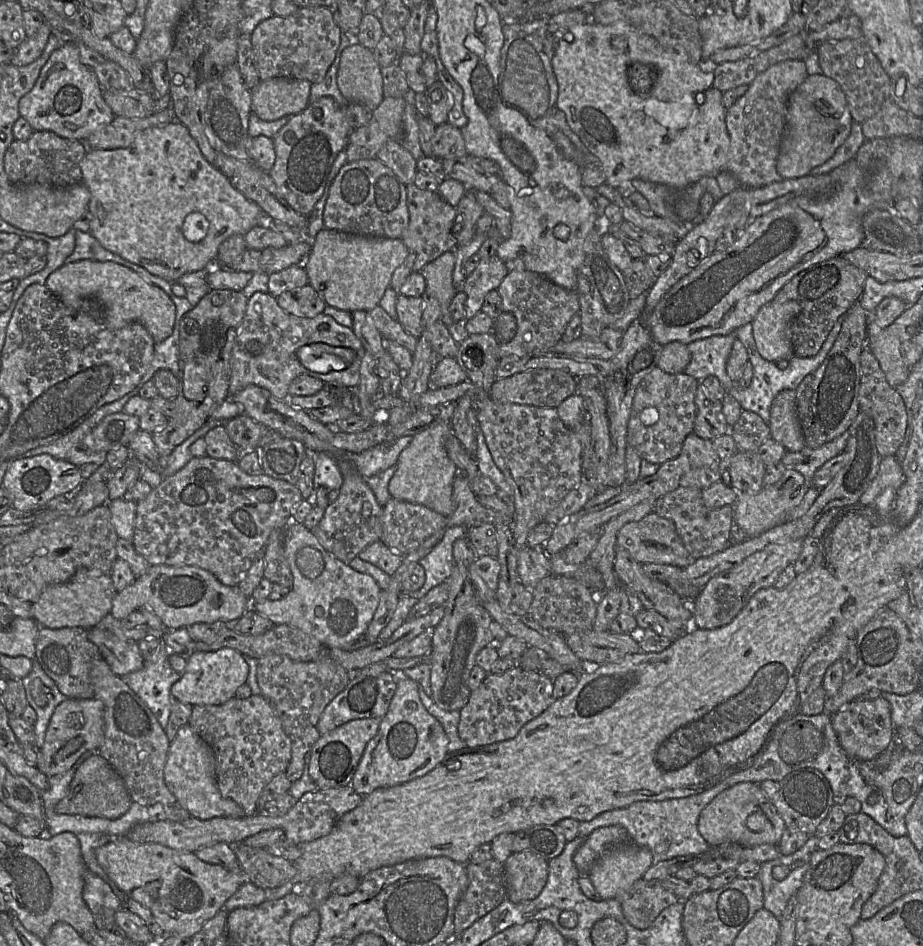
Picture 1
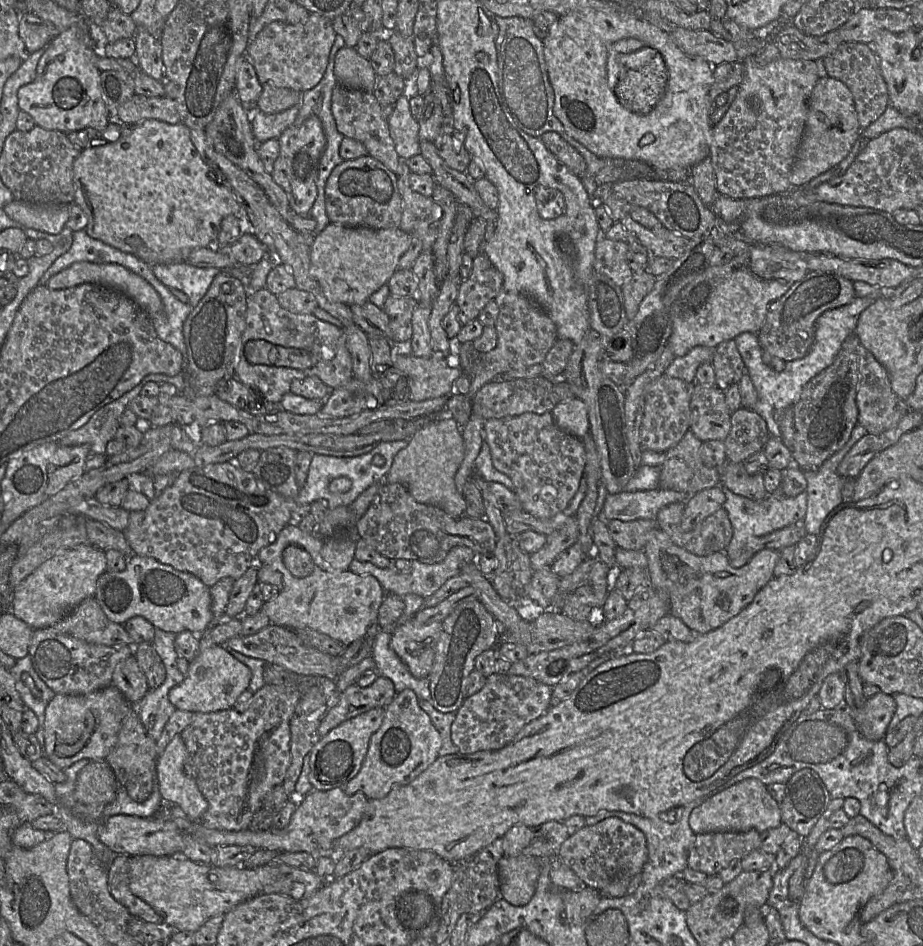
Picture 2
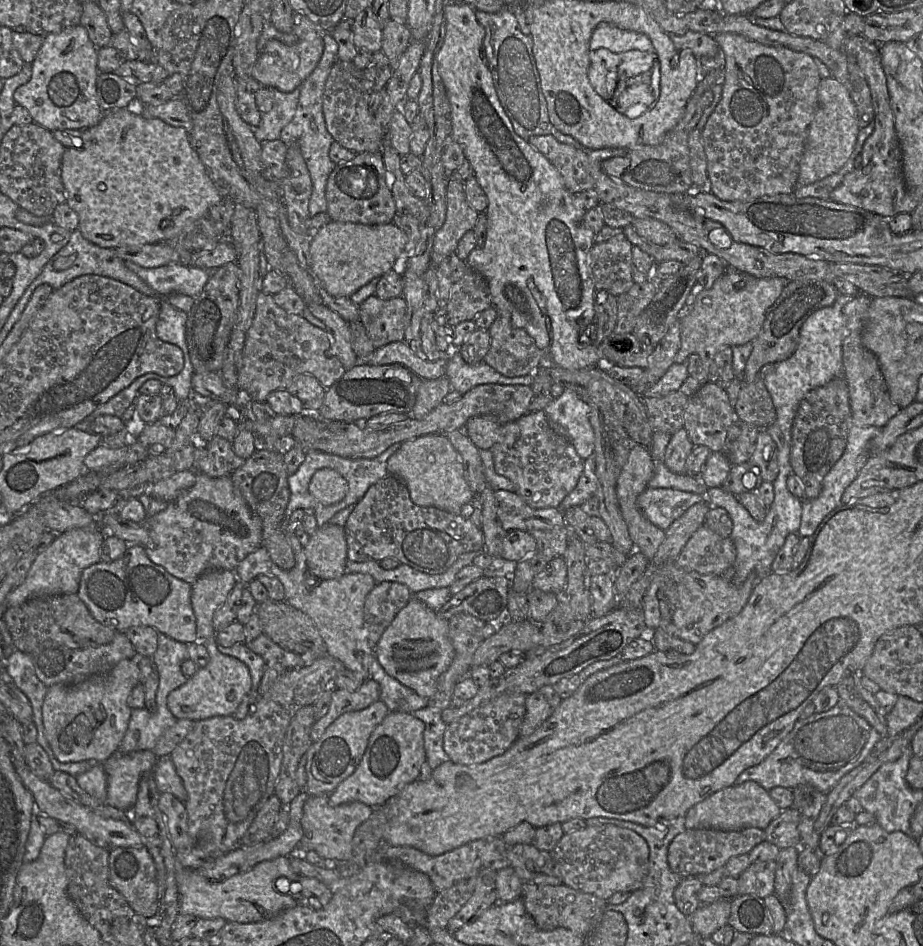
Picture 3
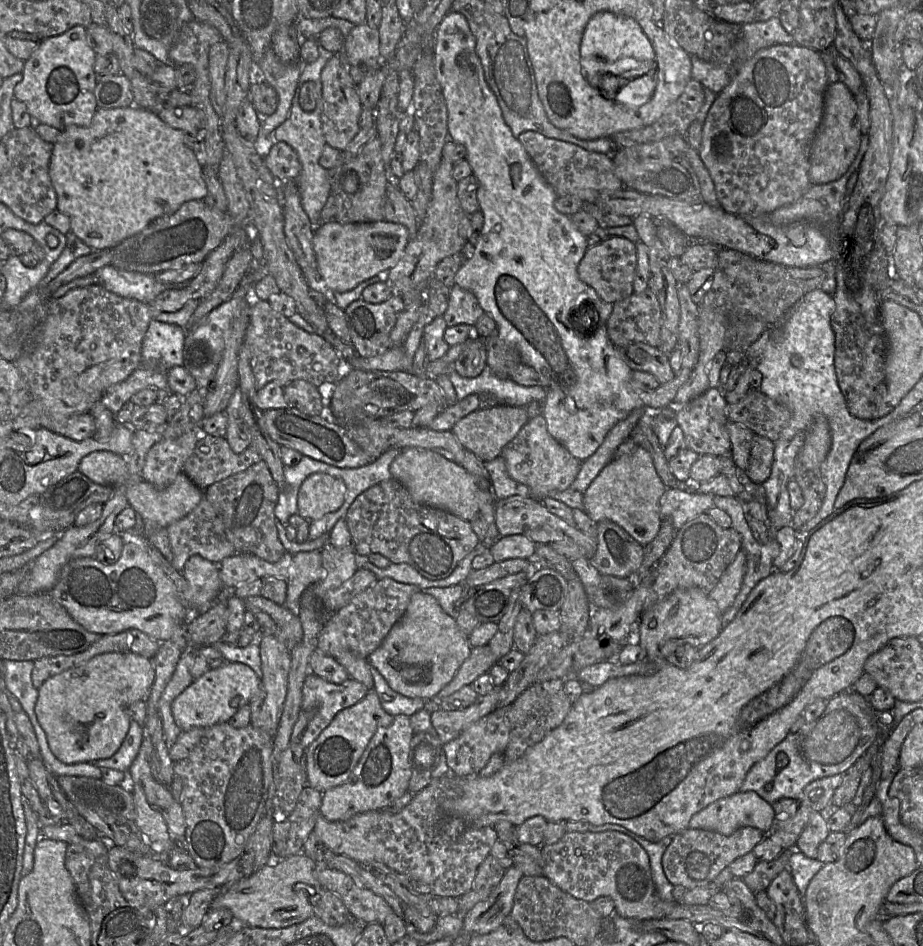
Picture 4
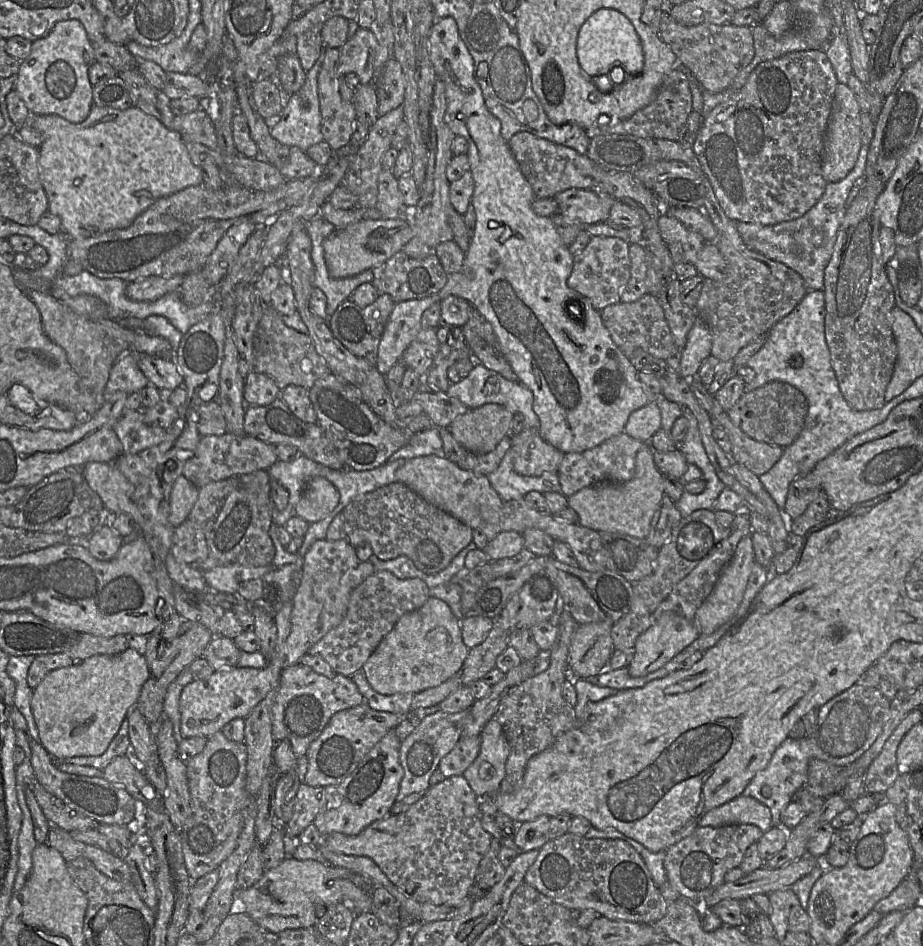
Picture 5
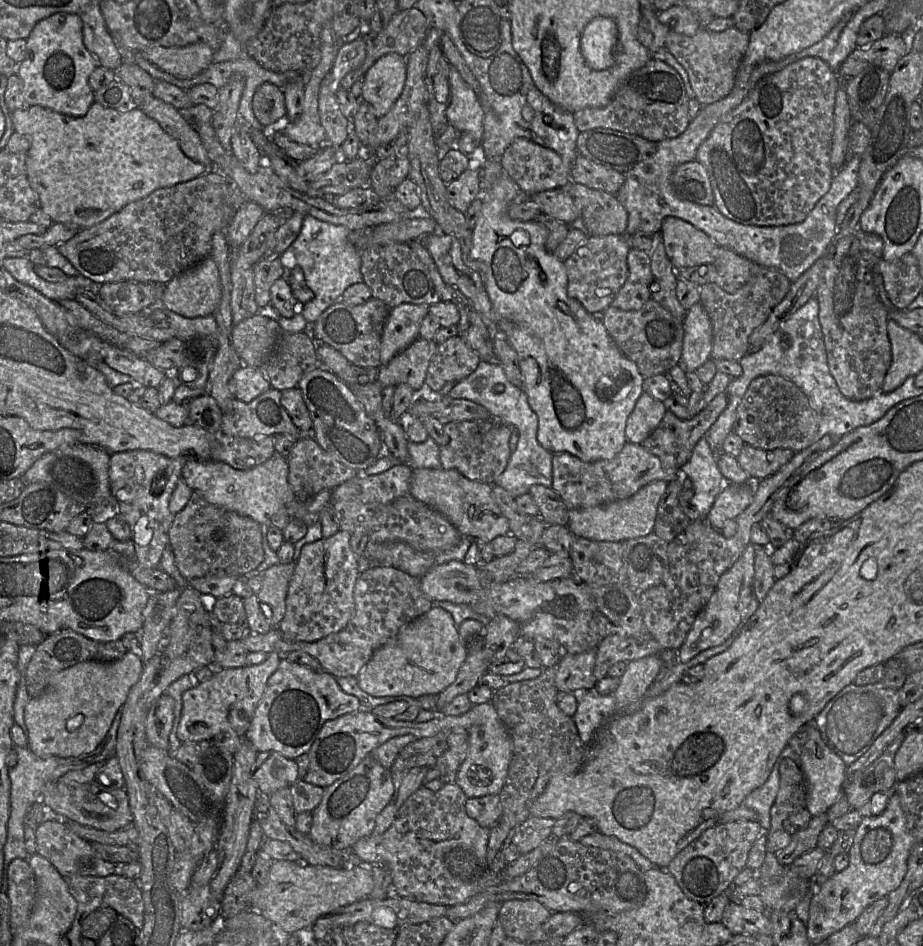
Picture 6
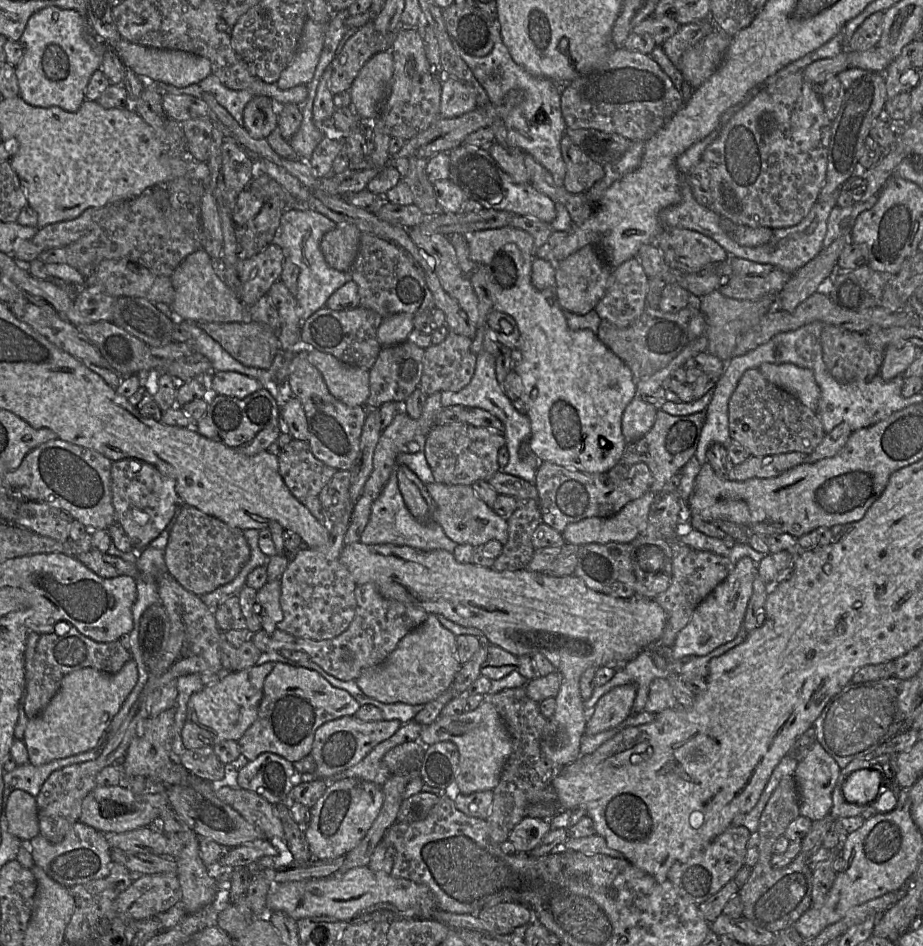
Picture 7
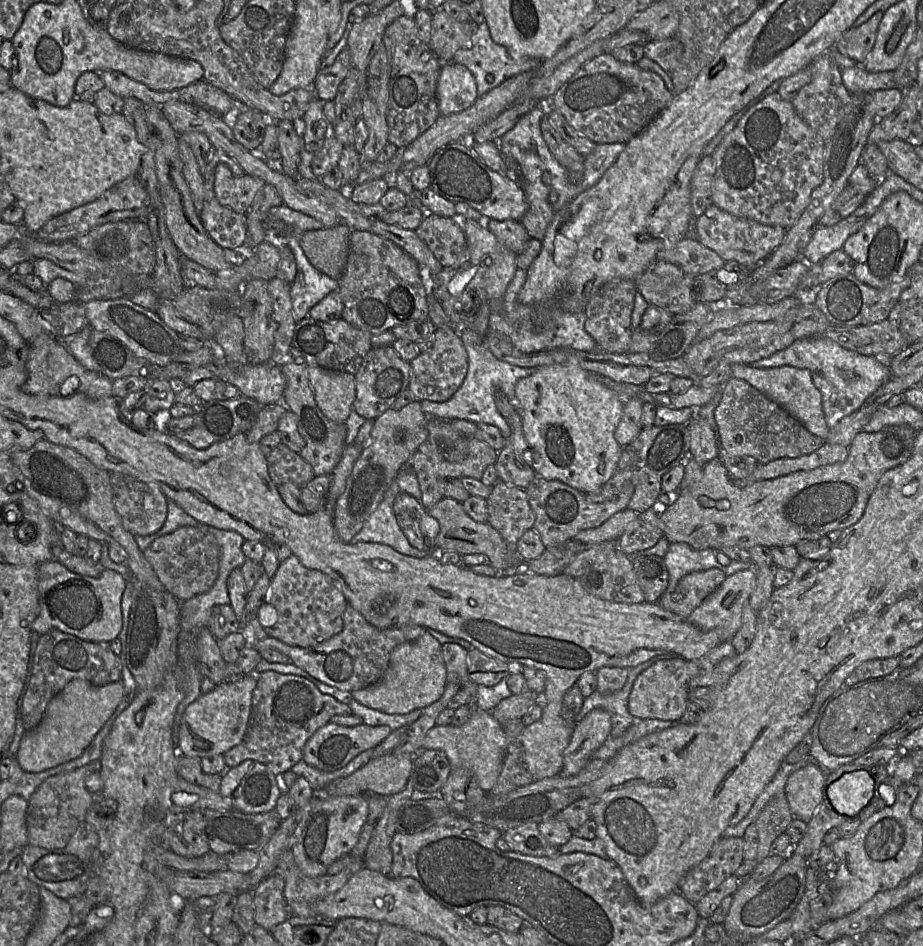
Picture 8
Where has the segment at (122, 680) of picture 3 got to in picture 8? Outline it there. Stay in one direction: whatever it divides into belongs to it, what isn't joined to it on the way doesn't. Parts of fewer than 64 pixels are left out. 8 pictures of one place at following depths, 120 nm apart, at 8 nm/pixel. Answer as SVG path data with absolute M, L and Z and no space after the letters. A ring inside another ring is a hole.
M83 679L69 681L48 703L40 723L25 731L15 757L21 768L25 772L41 772L79 757L114 713L123 695L121 679L100 686Z

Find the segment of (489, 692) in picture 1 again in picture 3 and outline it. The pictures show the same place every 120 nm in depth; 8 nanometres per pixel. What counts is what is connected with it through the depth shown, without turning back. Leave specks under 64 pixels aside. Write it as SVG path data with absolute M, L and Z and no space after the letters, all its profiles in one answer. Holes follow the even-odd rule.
M502 694L447 725L443 747L456 764L470 765L486 762L504 754L519 737L526 713L526 694Z

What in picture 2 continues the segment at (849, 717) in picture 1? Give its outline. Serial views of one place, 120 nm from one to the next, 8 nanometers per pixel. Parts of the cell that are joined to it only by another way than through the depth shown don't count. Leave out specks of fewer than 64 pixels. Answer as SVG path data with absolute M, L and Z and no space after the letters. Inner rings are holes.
M880 691L866 699L862 707L851 709L850 713L859 733L868 740L878 741L884 740L895 710L893 696Z

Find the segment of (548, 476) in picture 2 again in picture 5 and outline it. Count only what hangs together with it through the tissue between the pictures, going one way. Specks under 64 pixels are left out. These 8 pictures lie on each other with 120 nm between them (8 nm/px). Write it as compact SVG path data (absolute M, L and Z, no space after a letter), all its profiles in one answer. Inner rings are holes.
M523 429L519 434L511 436L511 448L515 452L514 470L522 476L541 476L546 472L557 472L564 453L546 442L539 431Z

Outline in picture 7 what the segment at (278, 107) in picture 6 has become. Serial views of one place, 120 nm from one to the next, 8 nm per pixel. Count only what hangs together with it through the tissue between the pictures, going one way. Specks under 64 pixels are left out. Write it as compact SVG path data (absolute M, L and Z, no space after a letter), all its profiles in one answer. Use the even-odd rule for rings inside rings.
M256 96L244 109L243 127L254 138L267 138L278 126L278 111L269 97Z

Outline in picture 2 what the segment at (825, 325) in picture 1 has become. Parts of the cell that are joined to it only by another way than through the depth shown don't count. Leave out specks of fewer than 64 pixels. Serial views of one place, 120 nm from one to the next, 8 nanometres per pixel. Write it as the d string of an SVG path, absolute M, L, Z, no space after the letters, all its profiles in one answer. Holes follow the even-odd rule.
M817 270L807 273L770 305L765 323L757 333L762 350L785 362L803 358L814 343L818 318L828 310L849 304L855 297L851 280L831 271Z

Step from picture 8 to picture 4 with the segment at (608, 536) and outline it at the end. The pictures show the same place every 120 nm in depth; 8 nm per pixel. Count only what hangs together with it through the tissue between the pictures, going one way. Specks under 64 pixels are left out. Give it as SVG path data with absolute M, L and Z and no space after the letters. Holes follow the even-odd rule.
M637 445L632 453L606 465L583 493L583 510L595 522L609 520L645 546L659 533L662 524L660 498L668 488L656 471L651 454Z

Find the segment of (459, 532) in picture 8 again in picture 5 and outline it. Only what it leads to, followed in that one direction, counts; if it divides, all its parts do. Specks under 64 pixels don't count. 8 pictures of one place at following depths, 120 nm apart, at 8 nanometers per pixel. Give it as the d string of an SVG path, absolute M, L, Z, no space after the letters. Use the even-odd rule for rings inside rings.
M422 456L406 460L395 473L396 481L406 485L425 501L447 512L472 530L481 530L492 541L500 532L504 501L492 488L488 476L460 468L445 457Z

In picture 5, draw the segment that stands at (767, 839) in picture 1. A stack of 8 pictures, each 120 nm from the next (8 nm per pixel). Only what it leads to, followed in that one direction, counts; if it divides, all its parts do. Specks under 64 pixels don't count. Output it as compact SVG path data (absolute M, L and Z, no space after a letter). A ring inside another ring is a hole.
M740 795L709 810L698 827L721 827L732 824L753 824L764 833L772 828L770 809L752 797Z

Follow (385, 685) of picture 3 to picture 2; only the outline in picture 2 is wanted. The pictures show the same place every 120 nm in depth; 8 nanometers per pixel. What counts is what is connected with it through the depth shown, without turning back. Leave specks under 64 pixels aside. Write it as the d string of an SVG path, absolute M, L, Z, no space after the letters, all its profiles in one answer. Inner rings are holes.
M380 631L377 634L371 656L375 661L378 676L389 678L397 694L411 689L418 700L431 701L429 677L418 679L411 674L407 665L393 650L389 633Z

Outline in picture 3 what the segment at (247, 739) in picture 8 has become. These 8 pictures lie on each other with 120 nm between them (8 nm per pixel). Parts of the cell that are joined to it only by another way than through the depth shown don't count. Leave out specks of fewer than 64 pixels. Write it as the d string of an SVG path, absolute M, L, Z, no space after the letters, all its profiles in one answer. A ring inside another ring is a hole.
M371 678L365 680L355 691L334 688L327 713L312 726L312 742L318 741L327 727L342 714L363 710L379 699L380 686Z

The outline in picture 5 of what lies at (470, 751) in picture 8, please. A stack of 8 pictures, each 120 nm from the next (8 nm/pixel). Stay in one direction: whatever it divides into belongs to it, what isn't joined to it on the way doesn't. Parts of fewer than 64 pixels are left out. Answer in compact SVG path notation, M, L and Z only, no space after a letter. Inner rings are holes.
M493 717L480 733L480 752L464 771L463 777L479 797L488 797L500 790L505 777L510 746L498 720Z

